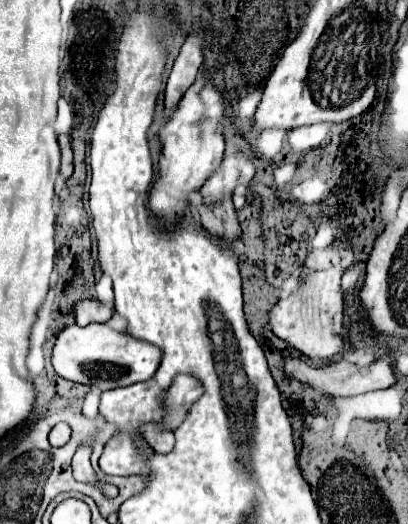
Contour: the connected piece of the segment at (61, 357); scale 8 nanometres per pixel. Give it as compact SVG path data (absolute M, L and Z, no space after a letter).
M90 323L86 327L72 325L62 329L52 351L52 367L58 377L94 387L98 391L148 381L156 373L158 363L160 349L146 341L118 333L106 323Z

